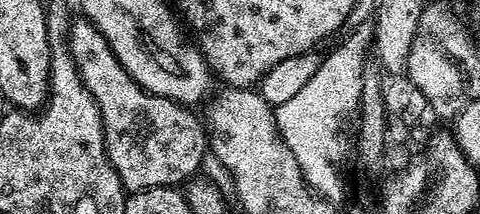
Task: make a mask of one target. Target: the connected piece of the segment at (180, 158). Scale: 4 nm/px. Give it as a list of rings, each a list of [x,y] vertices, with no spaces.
[[[78,17],[70,24],[68,36],[68,50],[78,72],[82,84],[92,93],[96,105],[100,109],[104,141],[106,142],[106,156],[110,164],[116,169],[122,186],[127,192],[143,191],[153,187],[173,187],[193,180],[199,174],[204,160],[208,155],[208,132],[203,120],[193,115],[189,106],[176,102],[175,99],[165,99],[159,95],[145,91],[138,82],[120,65],[120,61],[112,53],[108,41],[92,26],[85,17]]]

